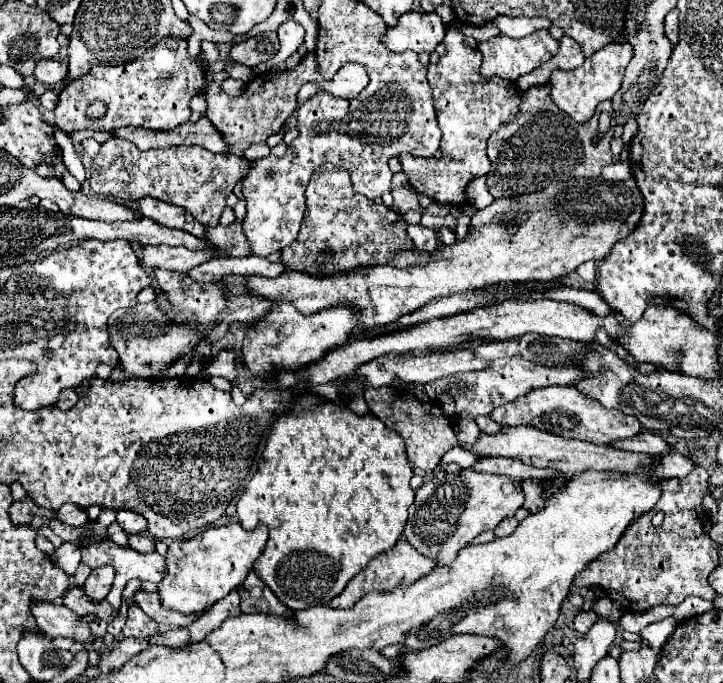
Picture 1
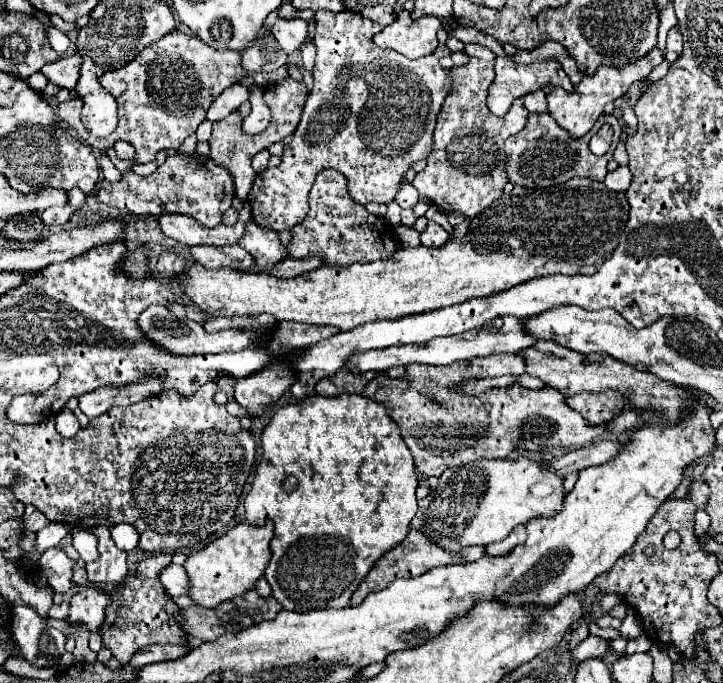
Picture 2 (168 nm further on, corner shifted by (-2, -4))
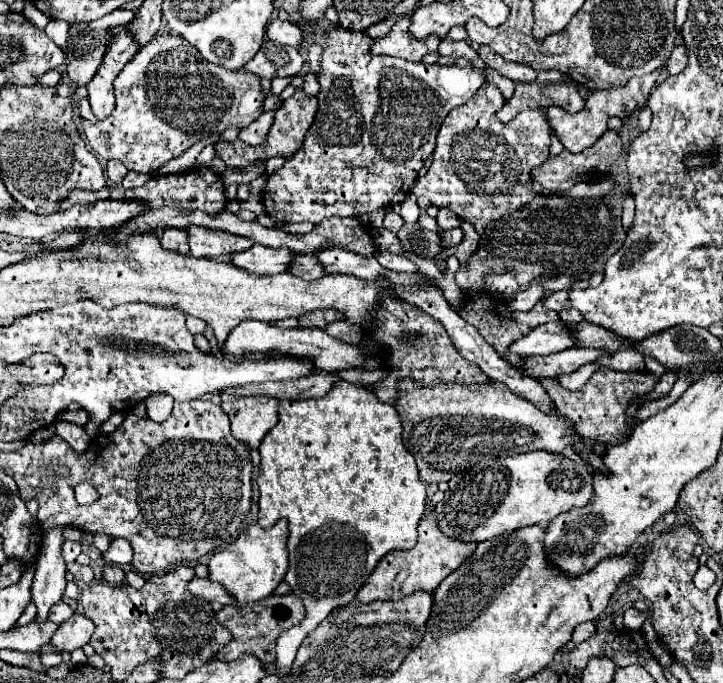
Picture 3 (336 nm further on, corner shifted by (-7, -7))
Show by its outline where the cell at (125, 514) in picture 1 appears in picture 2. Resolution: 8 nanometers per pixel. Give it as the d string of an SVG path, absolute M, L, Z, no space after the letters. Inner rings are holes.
M126 523L114 525L110 527L110 535L118 545L118 549L122 551L132 551L138 545L138 531L132 525L126 525Z

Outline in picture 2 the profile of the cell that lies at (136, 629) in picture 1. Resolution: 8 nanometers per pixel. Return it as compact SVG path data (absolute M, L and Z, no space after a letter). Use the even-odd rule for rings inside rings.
M158 553L158 555L150 555L144 557L138 563L138 571L136 575L128 577L120 590L108 593L112 603L106 607L106 617L104 623L100 627L100 635L102 635L102 647L112 651L112 657L120 663L126 665L126 661L130 661L130 657L140 651L146 645L152 643L172 643L172 645L182 645L188 647L188 633L182 631L180 623L180 607L170 599L170 595L162 589L158 577L162 573L162 569L166 569L166 565L172 563L172 555L170 553Z

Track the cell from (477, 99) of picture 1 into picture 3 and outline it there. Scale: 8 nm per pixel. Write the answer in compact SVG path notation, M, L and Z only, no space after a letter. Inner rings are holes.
M485 82L471 100L467 100L463 106L453 108L453 112L447 114L447 118L441 124L441 130L437 134L437 146L433 152L433 164L427 170L423 178L417 178L411 192L415 196L427 198L437 208L449 208L453 210L461 220L469 220L475 224L475 230L481 234L487 222L497 220L505 214L509 214L515 208L521 208L533 198L531 190L531 168L539 166L549 156L549 126L539 110L525 110L517 114L515 120L509 124L503 124L495 114L503 106L503 94L497 86Z

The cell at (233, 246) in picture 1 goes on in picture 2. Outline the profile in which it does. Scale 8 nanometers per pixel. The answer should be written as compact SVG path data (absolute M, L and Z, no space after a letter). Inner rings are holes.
M254 221L246 225L246 235L240 239L240 245L254 255L256 265L266 271L270 265L276 265L288 257L286 247L280 243L278 233L262 229Z

